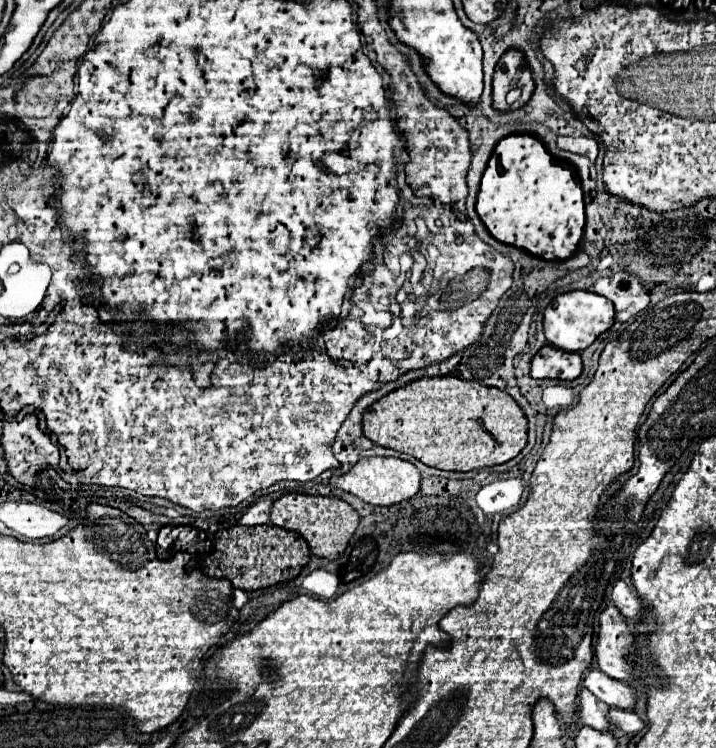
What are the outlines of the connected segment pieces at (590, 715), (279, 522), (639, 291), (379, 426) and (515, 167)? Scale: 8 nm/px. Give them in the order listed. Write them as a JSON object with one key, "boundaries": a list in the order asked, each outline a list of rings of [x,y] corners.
{"boundaries":[[[[586,688],[580,690],[580,712],[578,714],[586,726],[600,730],[600,732],[614,732],[610,730],[608,710],[610,706],[606,706],[604,702],[598,702],[598,698],[590,690]]],[[[284,494],[278,498],[270,512],[270,524],[286,530],[298,532],[310,546],[310,552],[318,558],[336,560],[344,552],[344,542],[352,538],[358,528],[358,512],[340,498],[324,498],[324,496],[304,496],[304,494]]],[[[618,272],[610,278],[600,278],[594,284],[594,292],[612,300],[618,312],[628,310],[630,314],[638,314],[650,304],[646,288],[634,274],[628,272]]],[[[422,378],[406,384],[364,414],[364,436],[378,446],[410,454],[426,466],[470,472],[504,464],[528,442],[528,420],[506,392],[460,378]]],[[[512,134],[498,142],[486,172],[482,176],[480,194],[476,200],[476,212],[486,230],[504,244],[516,246],[542,260],[568,260],[580,250],[584,236],[584,194],[574,166],[554,162],[544,144],[530,134]]]]}

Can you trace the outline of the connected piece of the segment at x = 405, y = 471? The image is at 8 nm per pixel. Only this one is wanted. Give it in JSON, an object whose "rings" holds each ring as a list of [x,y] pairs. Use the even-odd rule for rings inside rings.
{"rings":[[[376,456],[376,458],[364,458],[350,472],[342,476],[332,476],[330,482],[332,486],[346,490],[372,506],[392,506],[392,504],[400,504],[402,500],[412,498],[420,490],[420,472],[412,462],[406,462],[400,458]]]}

